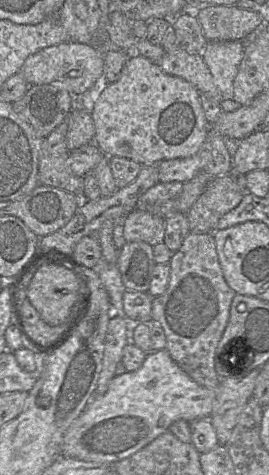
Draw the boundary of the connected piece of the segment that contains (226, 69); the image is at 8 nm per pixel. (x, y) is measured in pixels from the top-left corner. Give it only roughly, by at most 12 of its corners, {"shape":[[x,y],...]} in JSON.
{"shape":[[244,41],[207,42],[201,55],[222,99],[232,98]]}

